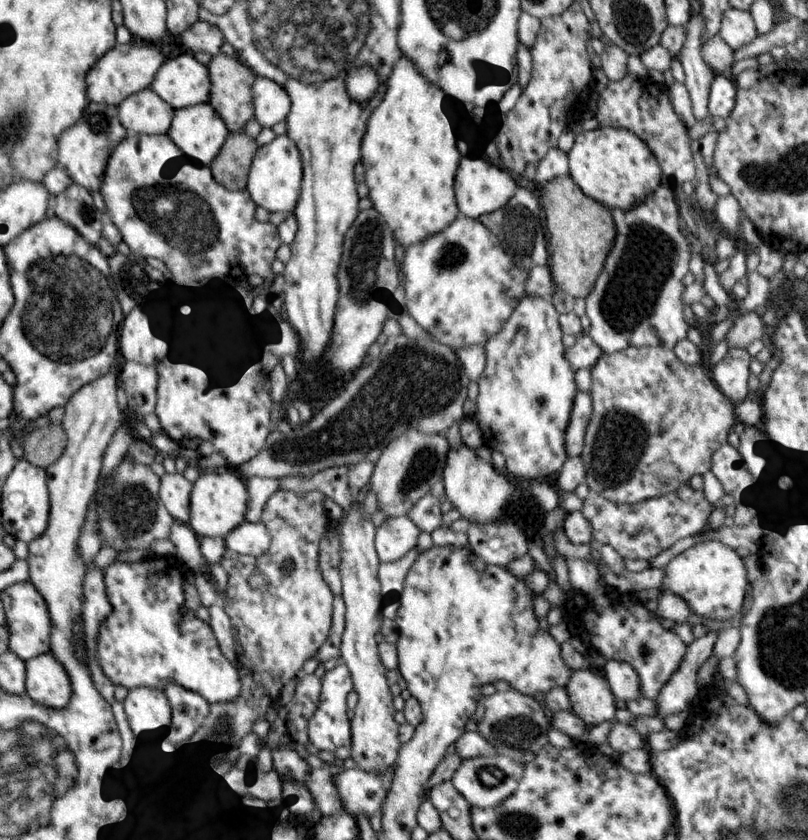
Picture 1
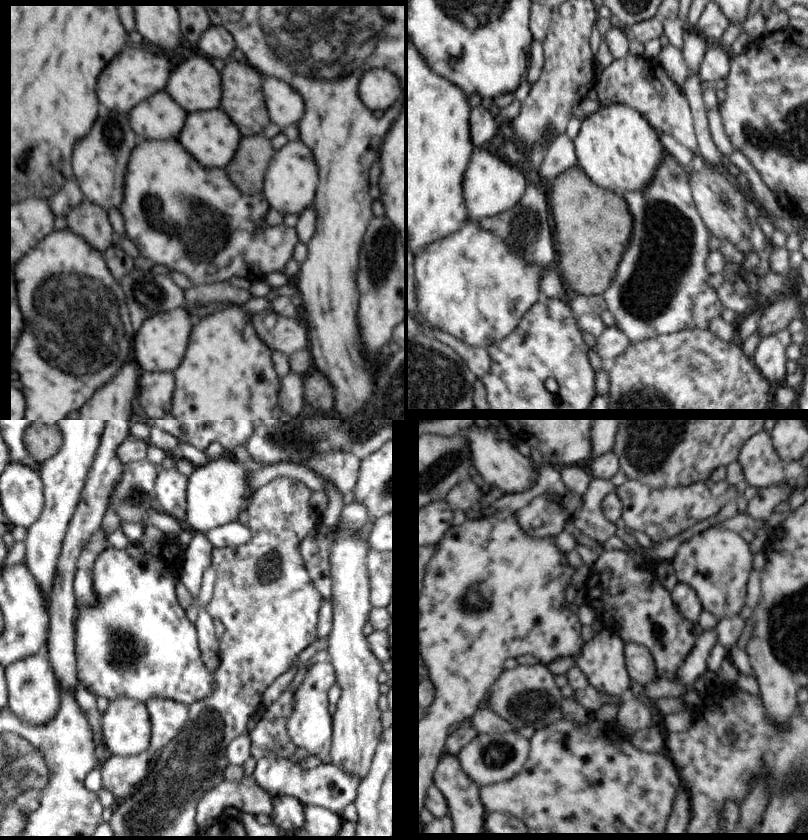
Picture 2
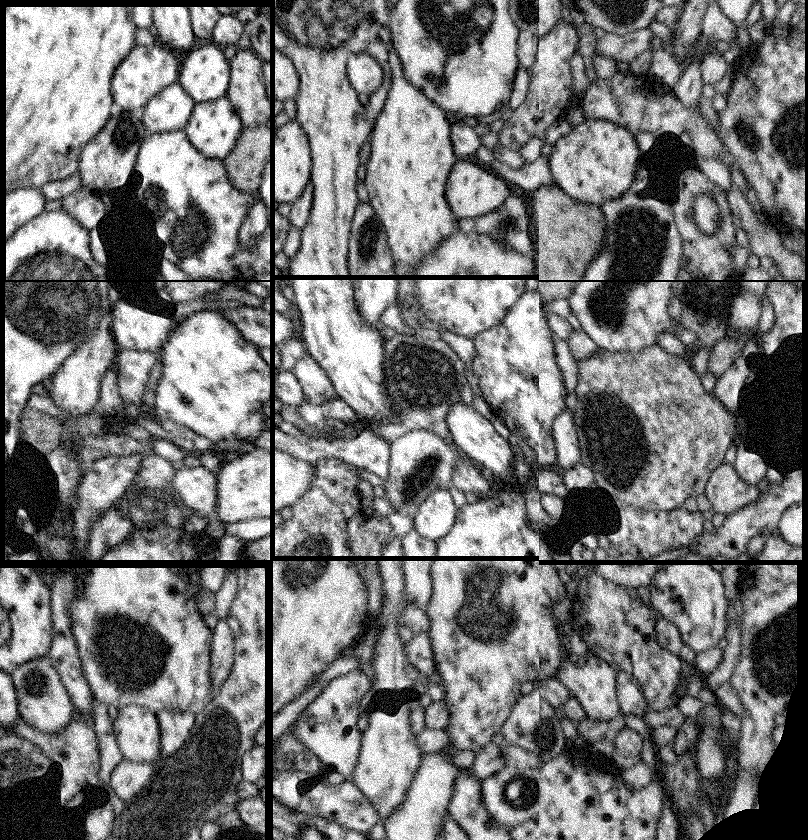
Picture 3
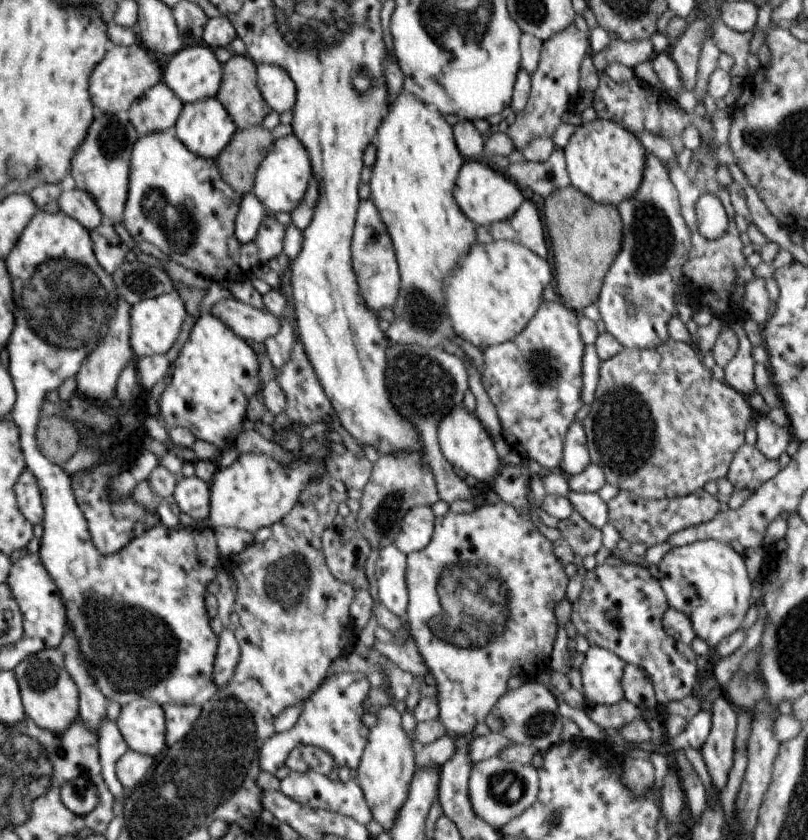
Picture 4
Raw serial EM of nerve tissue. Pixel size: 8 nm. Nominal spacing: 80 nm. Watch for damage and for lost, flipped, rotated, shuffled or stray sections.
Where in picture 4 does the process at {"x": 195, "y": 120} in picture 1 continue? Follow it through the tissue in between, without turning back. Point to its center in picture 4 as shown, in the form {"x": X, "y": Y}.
{"x": 205, "y": 127}

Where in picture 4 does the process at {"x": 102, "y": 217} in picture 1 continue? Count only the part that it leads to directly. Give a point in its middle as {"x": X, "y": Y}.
{"x": 79, "y": 205}

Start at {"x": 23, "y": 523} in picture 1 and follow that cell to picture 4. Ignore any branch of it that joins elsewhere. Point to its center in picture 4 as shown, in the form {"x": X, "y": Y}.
{"x": 29, "y": 499}

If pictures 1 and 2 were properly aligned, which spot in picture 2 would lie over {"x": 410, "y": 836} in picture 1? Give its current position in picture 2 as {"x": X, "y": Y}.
{"x": 386, "y": 822}

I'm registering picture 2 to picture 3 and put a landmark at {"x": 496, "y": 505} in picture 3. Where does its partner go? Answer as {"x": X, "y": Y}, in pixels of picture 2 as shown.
{"x": 502, "y": 511}

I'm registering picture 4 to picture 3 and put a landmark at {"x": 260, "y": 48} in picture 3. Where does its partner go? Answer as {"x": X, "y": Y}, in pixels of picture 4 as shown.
{"x": 250, "y": 50}

